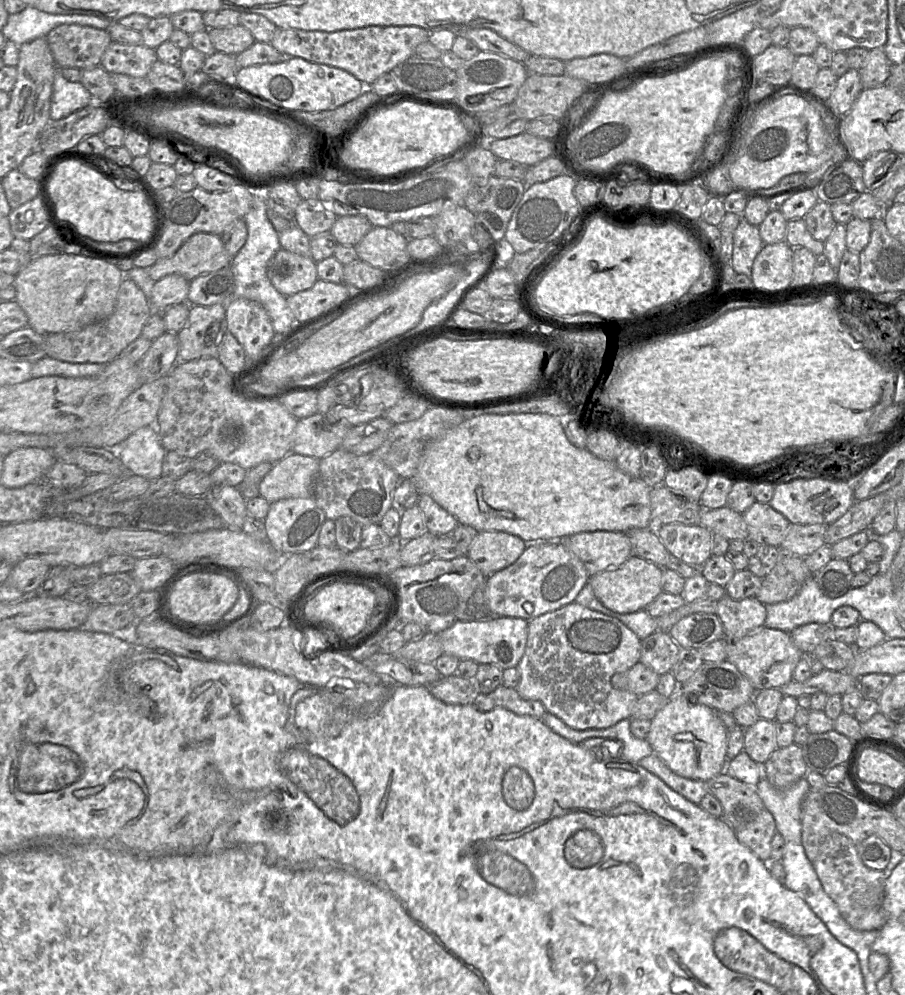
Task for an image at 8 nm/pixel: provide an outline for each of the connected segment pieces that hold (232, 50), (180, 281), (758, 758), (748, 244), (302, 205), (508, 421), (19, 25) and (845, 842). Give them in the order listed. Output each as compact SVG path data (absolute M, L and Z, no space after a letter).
M242 25L211 28L208 33L216 51L226 54L238 55L256 42Z
M178 274L167 275L156 281L149 302L154 311L187 302L190 281Z
M759 719L745 729L744 751L759 764L764 764L778 748L776 742L776 720Z
M742 218L733 233L731 265L737 274L751 277L754 260L764 246L759 228Z
M319 199L301 200L295 209L295 225L309 237L329 232L337 218Z
M546 413L482 414L465 419L445 435L426 445L417 471L411 480L419 494L429 495L451 513L460 524L471 526L478 532L502 531L516 535L524 541L529 541L534 539L563 540L581 532L629 532L634 529L651 527L651 487L640 478L632 478L622 472L614 461L599 459L587 449L575 447L567 439L560 420Z
M26 6L19 13L9 14L1 31L8 41L22 45L35 38L46 37L51 29L60 24L79 24L106 30L110 21L92 15L52 14Z
M828 835L813 862L825 893L835 902L844 920L855 930L879 930L887 922L883 909L887 873L866 867L858 856L856 845L845 835Z

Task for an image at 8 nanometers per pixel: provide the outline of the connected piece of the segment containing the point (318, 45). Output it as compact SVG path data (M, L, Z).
M366 26L335 32L277 29L270 44L286 57L299 57L310 62L326 64L346 70L359 79L365 86L373 84L380 76L415 55L416 47L429 41L430 32L417 26Z

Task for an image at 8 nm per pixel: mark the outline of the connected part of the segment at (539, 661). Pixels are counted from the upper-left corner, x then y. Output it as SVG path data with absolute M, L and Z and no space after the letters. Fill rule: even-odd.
M577 602L542 614L529 622L523 657L517 665L520 681L516 688L526 699L542 702L546 711L576 730L609 728L621 720L631 719L638 696L613 687L612 677L625 673L640 661L642 640L617 618L589 609Z

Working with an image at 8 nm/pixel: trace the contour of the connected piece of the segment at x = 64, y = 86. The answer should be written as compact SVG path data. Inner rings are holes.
M57 67L51 98L51 120L59 120L67 117L94 102L93 96L80 81L68 81L62 75L61 69Z

